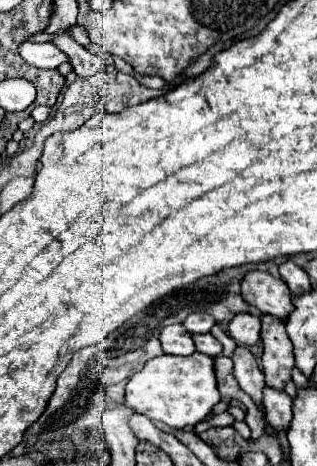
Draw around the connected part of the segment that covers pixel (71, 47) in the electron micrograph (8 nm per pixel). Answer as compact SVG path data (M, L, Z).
M63 30L57 32L55 40L53 40L55 46L59 46L67 56L69 56L69 62L77 74L77 78L91 78L95 76L97 72L105 70L105 60L93 52L89 52L87 48L79 46L69 34L65 34Z

